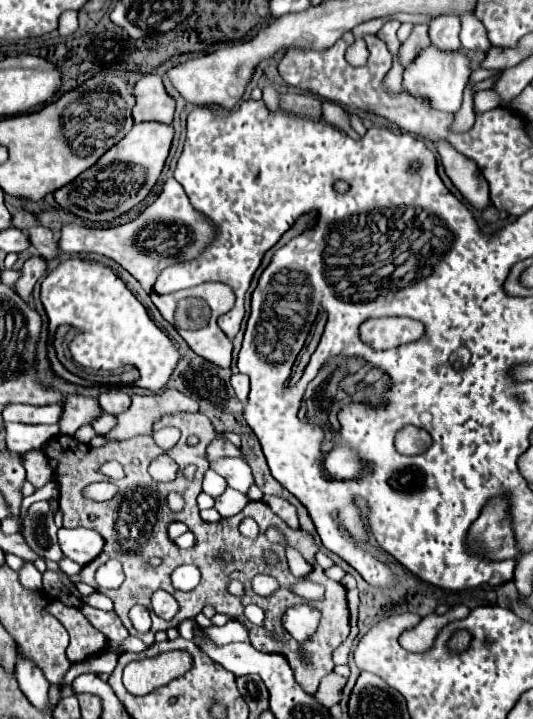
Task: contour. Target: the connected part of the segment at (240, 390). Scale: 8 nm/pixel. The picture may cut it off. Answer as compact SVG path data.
M237 373L237 375L231 377L231 385L233 385L235 395L239 397L239 401L245 403L245 401L247 401L247 395L249 395L249 377Z

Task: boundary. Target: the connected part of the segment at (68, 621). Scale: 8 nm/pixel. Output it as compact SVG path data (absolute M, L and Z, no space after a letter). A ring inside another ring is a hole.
M51 603L51 607L47 607L47 611L53 617L57 617L71 635L71 643L69 643L69 651L67 651L67 659L71 663L81 663L87 657L105 651L107 637L99 629L95 629L79 609L71 609L61 603L57 603L57 605Z

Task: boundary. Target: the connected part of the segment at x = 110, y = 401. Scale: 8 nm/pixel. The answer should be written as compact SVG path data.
M103 393L99 395L99 405L105 413L121 415L131 405L131 397L127 393Z

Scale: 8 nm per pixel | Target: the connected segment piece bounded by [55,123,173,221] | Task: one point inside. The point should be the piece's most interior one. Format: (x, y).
(122, 178)

